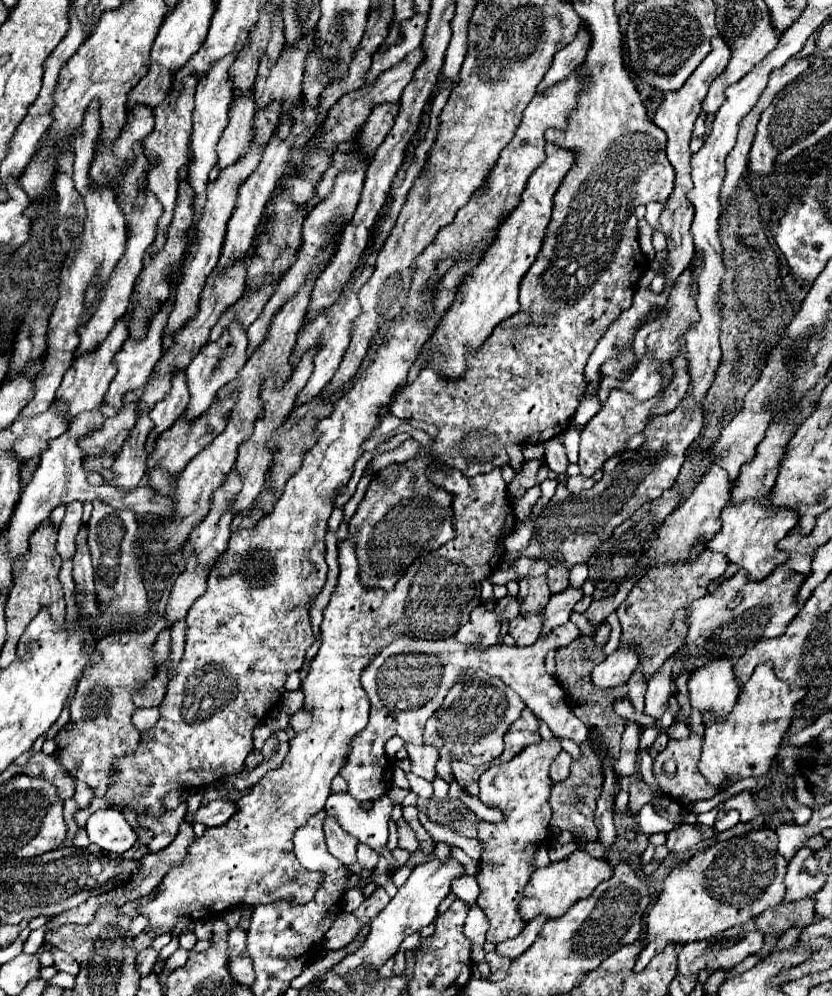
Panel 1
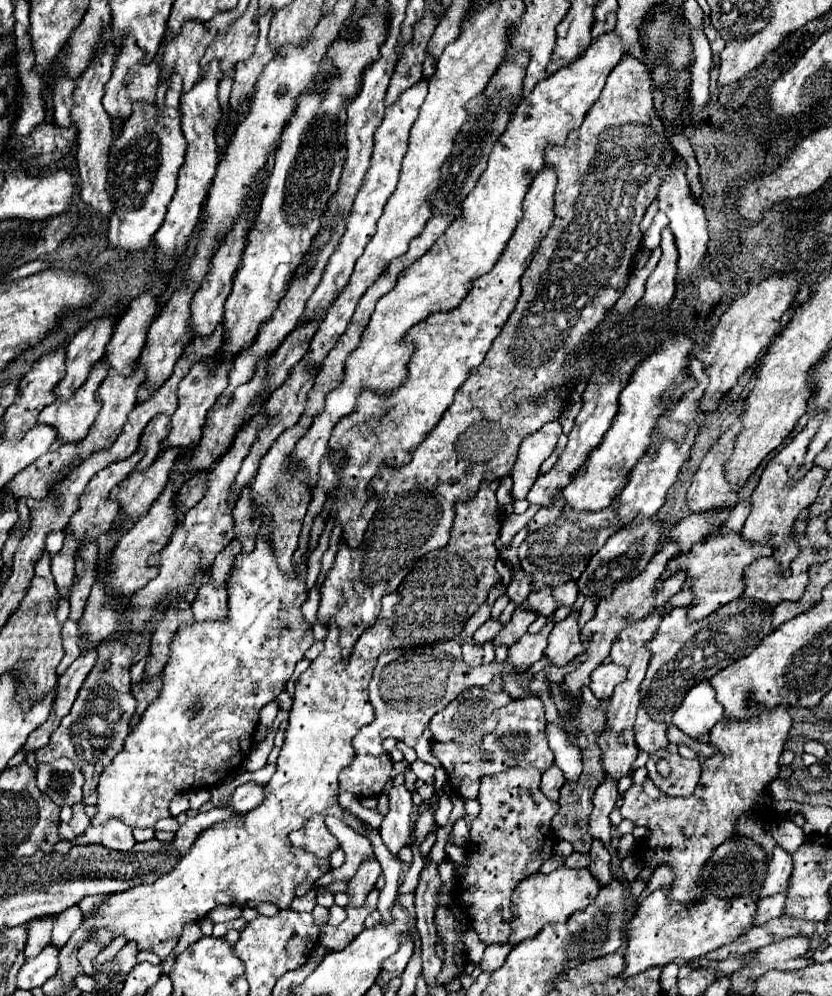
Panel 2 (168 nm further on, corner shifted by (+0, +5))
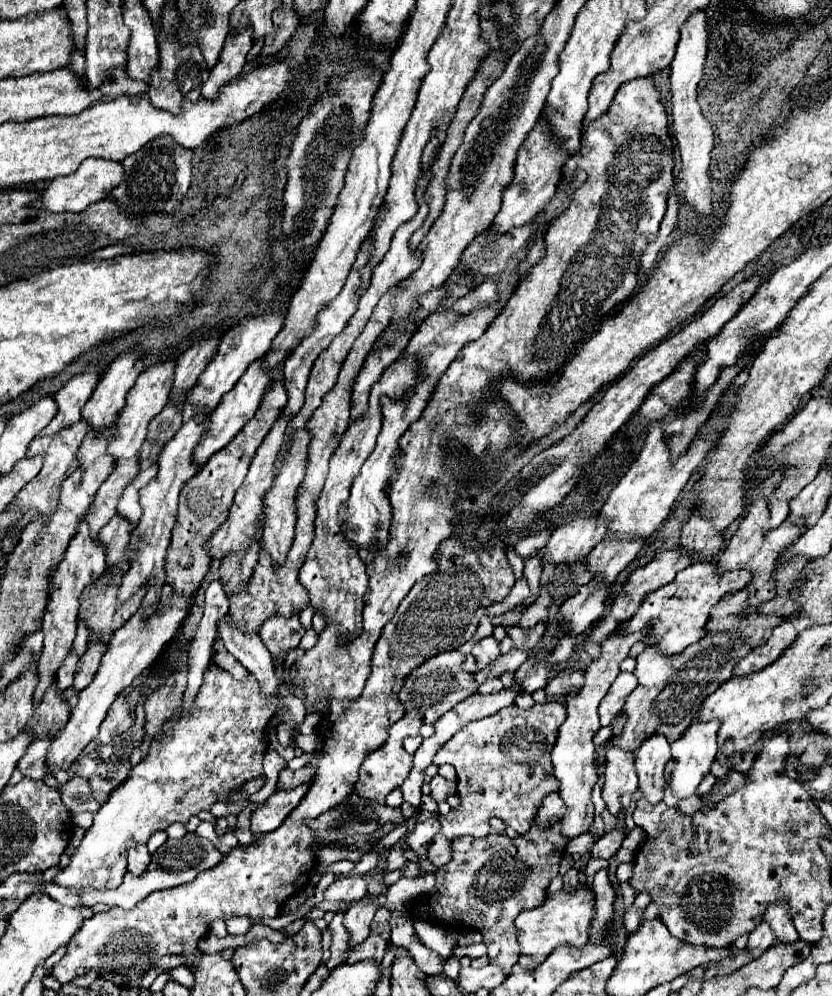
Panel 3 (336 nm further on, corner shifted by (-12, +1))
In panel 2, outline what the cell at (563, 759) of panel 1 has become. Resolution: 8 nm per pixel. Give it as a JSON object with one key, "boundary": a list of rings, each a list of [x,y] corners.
{"boundary":[[[552,765],[546,773],[542,773],[542,783],[540,783],[540,787],[542,787],[542,793],[544,793],[550,801],[558,801],[562,785],[564,785],[564,777],[562,777],[562,771],[560,771],[556,765]]]}

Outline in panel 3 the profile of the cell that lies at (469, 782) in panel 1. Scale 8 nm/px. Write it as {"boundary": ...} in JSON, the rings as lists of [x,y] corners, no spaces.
{"boundary":[[[536,703],[530,709],[510,705],[486,719],[468,723],[442,749],[436,751],[432,763],[450,763],[458,775],[458,795],[462,805],[458,811],[440,815],[442,829],[428,847],[428,859],[442,867],[450,861],[450,843],[456,837],[486,837],[490,833],[488,819],[498,817],[516,833],[530,829],[542,797],[558,791],[550,751],[554,747],[558,727],[566,719],[566,707],[558,703]]]}

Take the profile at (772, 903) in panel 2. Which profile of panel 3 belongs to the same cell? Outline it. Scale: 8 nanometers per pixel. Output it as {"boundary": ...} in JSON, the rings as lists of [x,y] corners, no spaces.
{"boundary":[[[762,921],[752,933],[750,933],[750,939],[748,939],[748,949],[754,953],[754,955],[760,955],[762,951],[766,951],[770,945],[774,943],[774,931],[770,929],[770,925],[766,921]]]}

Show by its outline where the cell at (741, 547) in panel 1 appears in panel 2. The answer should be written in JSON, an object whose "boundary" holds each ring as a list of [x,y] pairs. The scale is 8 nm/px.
{"boundary":[[[714,533],[708,539],[704,539],[702,543],[694,545],[688,555],[680,555],[680,557],[670,559],[670,567],[666,567],[666,571],[662,573],[662,579],[668,579],[678,571],[686,573],[688,585],[684,585],[684,589],[690,589],[694,593],[694,599],[688,605],[688,619],[698,621],[698,619],[708,617],[710,613],[714,613],[722,605],[738,599],[744,591],[744,569],[750,563],[754,563],[756,559],[768,557],[770,551],[772,549],[764,547],[764,545],[744,543],[738,533],[730,533],[730,535]]]}

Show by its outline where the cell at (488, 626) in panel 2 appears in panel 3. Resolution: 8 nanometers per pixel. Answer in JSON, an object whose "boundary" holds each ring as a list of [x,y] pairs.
{"boundary":[[[494,635],[484,637],[474,645],[470,655],[466,655],[466,671],[478,673],[486,665],[490,665],[498,655],[500,655],[500,641]]]}

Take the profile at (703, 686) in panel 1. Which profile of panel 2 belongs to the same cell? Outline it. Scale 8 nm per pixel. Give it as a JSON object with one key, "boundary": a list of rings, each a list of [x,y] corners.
{"boundary":[[[702,681],[688,691],[682,705],[674,713],[672,723],[690,739],[696,739],[708,733],[720,719],[722,707],[714,699],[714,689],[708,681]]]}

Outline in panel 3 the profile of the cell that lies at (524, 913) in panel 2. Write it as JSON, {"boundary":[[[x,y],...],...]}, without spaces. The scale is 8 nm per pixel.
{"boundary":[[[578,885],[576,891],[562,891],[556,895],[548,895],[546,901],[540,907],[534,907],[530,911],[522,911],[516,917],[516,929],[518,929],[518,945],[522,949],[520,953],[520,965],[524,969],[536,967],[560,945],[572,945],[582,949],[588,943],[590,927],[596,911],[596,895],[590,885]]]}

